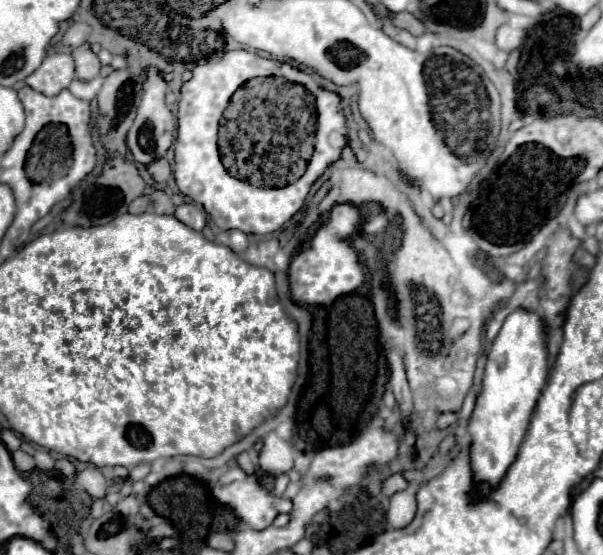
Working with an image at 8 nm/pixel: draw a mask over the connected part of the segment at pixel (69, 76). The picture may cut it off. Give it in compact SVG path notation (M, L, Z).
M54 52L26 78L26 84L44 96L56 96L74 80L74 60L70 54Z

